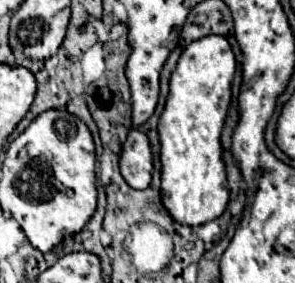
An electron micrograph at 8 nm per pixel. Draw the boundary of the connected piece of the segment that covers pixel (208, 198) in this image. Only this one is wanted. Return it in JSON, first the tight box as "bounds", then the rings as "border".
{"bounds":[159,35,237,225],"border":[[[223,35],[197,39],[183,53],[171,75],[169,97],[159,119],[161,139],[161,193],[163,205],[183,225],[203,225],[221,217],[229,201],[221,131],[231,105],[231,81],[237,69],[235,55]]]}

